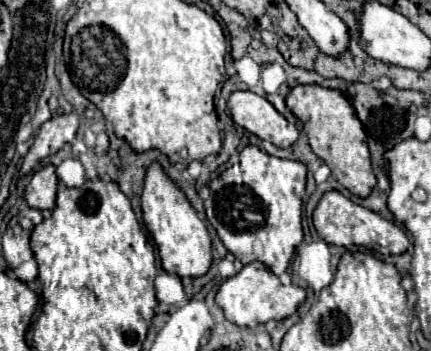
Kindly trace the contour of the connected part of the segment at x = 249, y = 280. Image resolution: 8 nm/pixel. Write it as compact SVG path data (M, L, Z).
M262 262L246 264L238 274L226 278L216 292L216 304L224 310L224 316L238 326L258 326L268 320L284 320L292 316L300 302L304 302L306 292L300 286L284 286L278 276L274 276Z

